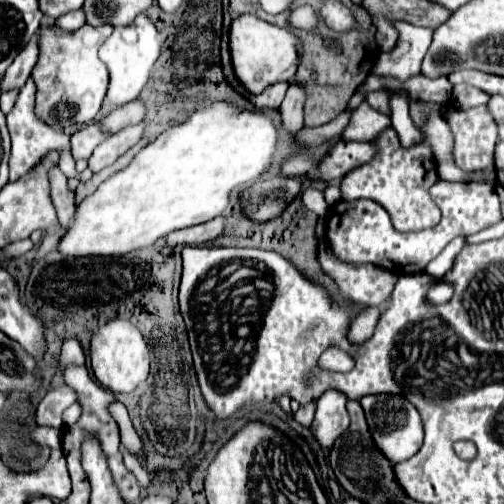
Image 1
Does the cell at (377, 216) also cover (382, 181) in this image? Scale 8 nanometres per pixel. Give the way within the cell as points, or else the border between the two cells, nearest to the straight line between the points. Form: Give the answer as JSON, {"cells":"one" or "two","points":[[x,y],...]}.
{"cells":"two","points":[[342,198],[347,201],[362,200],[362,198],[376,201],[387,210],[393,227],[397,231],[411,232],[426,229]]}

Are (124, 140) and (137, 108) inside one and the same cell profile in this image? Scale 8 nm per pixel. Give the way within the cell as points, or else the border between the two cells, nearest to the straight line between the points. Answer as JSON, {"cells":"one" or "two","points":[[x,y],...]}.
{"cells":"two","points":[[108,136],[116,135],[117,133],[119,133],[119,131],[125,129],[125,127],[135,126],[143,122]]}

